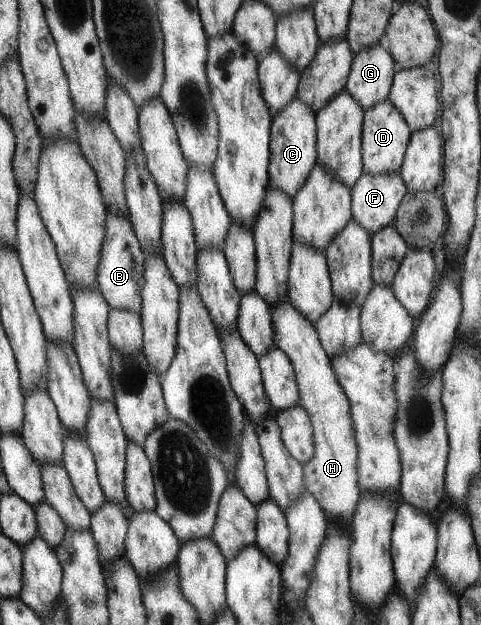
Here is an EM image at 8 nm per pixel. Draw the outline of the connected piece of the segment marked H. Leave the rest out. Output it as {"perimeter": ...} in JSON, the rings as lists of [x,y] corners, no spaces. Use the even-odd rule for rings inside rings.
{"perimeter":[[[286,298],[270,309],[273,344],[291,361],[299,403],[307,412],[312,426],[313,458],[302,464],[305,489],[321,506],[326,522],[351,528],[351,516],[359,500],[357,488],[357,444],[353,440],[350,406],[341,386],[335,380],[329,357],[319,342],[314,324],[297,312]]]}

